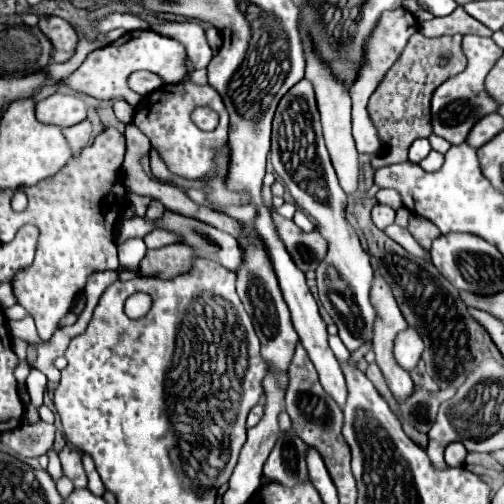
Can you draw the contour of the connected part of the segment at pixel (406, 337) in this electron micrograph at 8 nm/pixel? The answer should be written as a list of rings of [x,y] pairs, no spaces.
[[[412,328],[400,332],[394,340],[394,358],[406,372],[412,372],[416,368],[422,350],[424,350],[424,342],[420,334],[416,334],[416,330]]]

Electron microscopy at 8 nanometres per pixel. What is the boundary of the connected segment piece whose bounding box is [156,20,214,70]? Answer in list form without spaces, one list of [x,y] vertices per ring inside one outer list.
[[[180,20],[180,22],[172,22],[172,24],[164,24],[164,26],[156,26],[156,32],[166,34],[170,38],[176,38],[180,42],[184,42],[186,52],[188,52],[188,60],[192,62],[192,66],[196,70],[206,68],[208,62],[212,60],[212,50],[206,44],[206,36],[204,30],[198,22],[190,22],[190,20]]]

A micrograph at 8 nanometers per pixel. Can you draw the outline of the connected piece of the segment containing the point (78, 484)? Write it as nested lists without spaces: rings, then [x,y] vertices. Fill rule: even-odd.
[[[66,446],[60,452],[60,462],[62,462],[64,474],[74,482],[74,488],[86,488],[86,474],[84,474],[84,468],[82,468],[80,452]]]

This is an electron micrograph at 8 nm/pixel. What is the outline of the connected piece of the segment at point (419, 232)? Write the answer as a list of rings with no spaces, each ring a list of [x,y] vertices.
[[[412,214],[412,216],[410,216],[410,226],[408,226],[408,230],[410,230],[410,234],[418,240],[418,244],[420,244],[422,248],[432,246],[432,240],[436,240],[436,238],[440,236],[440,230],[438,230],[432,222],[428,222],[426,218],[422,218],[422,216],[418,216],[418,214]]]

